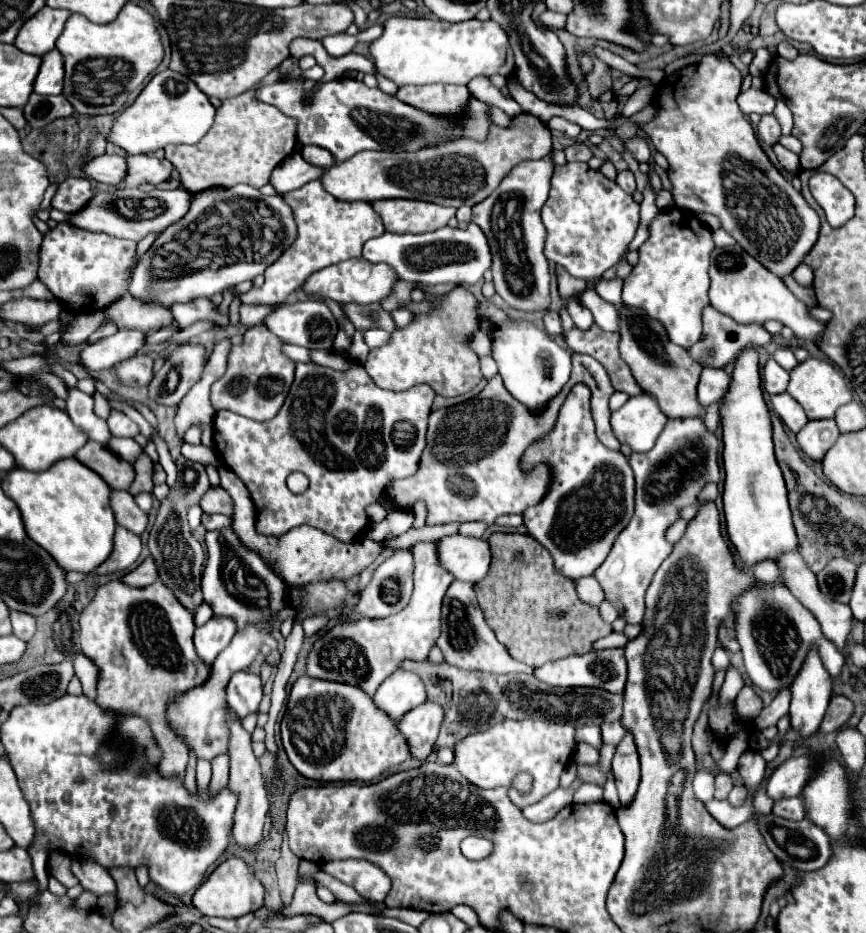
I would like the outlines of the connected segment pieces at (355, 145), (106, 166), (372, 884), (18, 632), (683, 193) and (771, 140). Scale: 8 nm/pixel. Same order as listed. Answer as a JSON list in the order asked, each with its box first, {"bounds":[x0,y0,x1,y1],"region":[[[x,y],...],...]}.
[{"bounds":[256,77,490,161],"region":[[[338,77],[330,83],[318,87],[312,95],[312,103],[306,105],[304,99],[312,91],[312,81],[280,81],[274,85],[262,85],[256,91],[256,99],[268,105],[278,107],[284,115],[296,119],[298,125],[298,141],[302,145],[318,145],[328,149],[336,161],[346,161],[352,155],[376,149],[376,151],[416,151],[436,145],[446,145],[460,137],[486,141],[490,133],[490,105],[472,97],[468,99],[470,117],[466,117],[464,125],[448,127],[448,121],[440,121],[438,117],[428,117],[428,113],[420,113],[420,109],[412,109],[412,105],[404,105],[394,95],[386,95],[380,89],[370,89],[362,81],[352,77]]]},{"bounds":[86,155,128,185],"region":[[[100,155],[86,165],[86,173],[92,179],[108,185],[118,185],[120,181],[124,181],[126,171],[128,171],[126,157],[118,157],[118,155]]]},{"bounds":[318,859,390,903],"region":[[[356,859],[328,861],[318,867],[320,871],[336,877],[338,881],[354,887],[364,899],[372,903],[384,903],[390,891],[388,875],[376,865],[370,865],[368,861],[356,861]]]},{"bounds":[10,611,36,641],"region":[[[12,611],[10,613],[12,619],[12,627],[14,627],[14,635],[20,637],[22,641],[30,641],[36,633],[36,619],[28,613],[20,613],[20,611]]]},{"bounds":[638,55,820,277],"region":[[[706,55],[702,61],[688,65],[668,75],[654,97],[656,117],[638,125],[652,141],[656,151],[668,159],[668,177],[672,184],[675,206],[694,214],[716,215],[722,227],[738,241],[738,245],[758,259],[768,271],[778,277],[790,275],[814,247],[820,229],[818,213],[804,201],[804,197],[786,181],[762,151],[750,121],[740,111],[736,97],[740,93],[742,73],[728,61]]]},{"bounds":[756,115,780,147],"region":[[[762,115],[756,133],[758,133],[758,139],[760,139],[762,143],[774,147],[776,141],[780,139],[780,125],[778,125],[778,121],[774,119],[774,115]]]}]

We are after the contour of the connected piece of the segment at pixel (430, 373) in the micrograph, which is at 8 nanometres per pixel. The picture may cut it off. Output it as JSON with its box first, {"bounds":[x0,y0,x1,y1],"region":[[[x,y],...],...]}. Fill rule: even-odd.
{"bounds":[364,287,482,397],"region":[[[456,287],[442,299],[436,299],[432,295],[428,295],[428,299],[434,301],[438,309],[434,309],[430,315],[418,315],[412,325],[392,333],[392,339],[386,347],[370,351],[368,355],[370,369],[368,359],[364,367],[374,379],[374,383],[388,391],[404,391],[414,385],[426,383],[438,395],[444,397],[464,395],[482,381],[480,359],[466,345],[466,339],[478,329],[478,315],[476,315],[478,301],[464,287]],[[422,363],[424,365],[428,363],[428,369],[424,369]]]}

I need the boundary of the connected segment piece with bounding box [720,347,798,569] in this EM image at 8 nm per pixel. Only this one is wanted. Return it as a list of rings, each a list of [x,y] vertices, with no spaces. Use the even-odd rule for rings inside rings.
[[[750,347],[738,355],[730,393],[722,407],[724,425],[724,515],[728,537],[734,543],[742,567],[750,569],[762,559],[776,559],[782,551],[796,551],[798,539],[786,497],[786,485],[774,457],[770,411],[764,403],[758,373],[758,353]]]

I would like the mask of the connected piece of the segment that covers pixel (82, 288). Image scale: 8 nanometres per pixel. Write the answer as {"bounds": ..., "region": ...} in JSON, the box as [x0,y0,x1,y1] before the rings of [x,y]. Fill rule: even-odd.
{"bounds":[38,223,136,313],"region":[[[58,223],[44,235],[44,245],[40,247],[40,269],[38,279],[54,293],[54,297],[62,305],[76,305],[64,307],[70,313],[96,313],[106,309],[108,305],[120,301],[128,293],[130,281],[130,267],[136,263],[136,241],[110,237],[106,233],[92,233],[84,229],[76,229],[68,223]]]}

